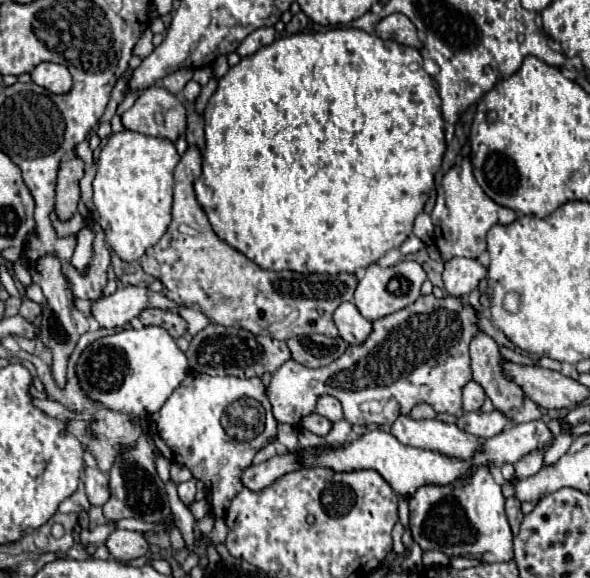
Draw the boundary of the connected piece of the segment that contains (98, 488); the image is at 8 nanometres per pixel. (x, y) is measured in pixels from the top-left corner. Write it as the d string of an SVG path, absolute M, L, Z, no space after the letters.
M86 467L84 471L84 489L90 505L102 507L110 499L110 487L108 487L108 475L96 469Z

